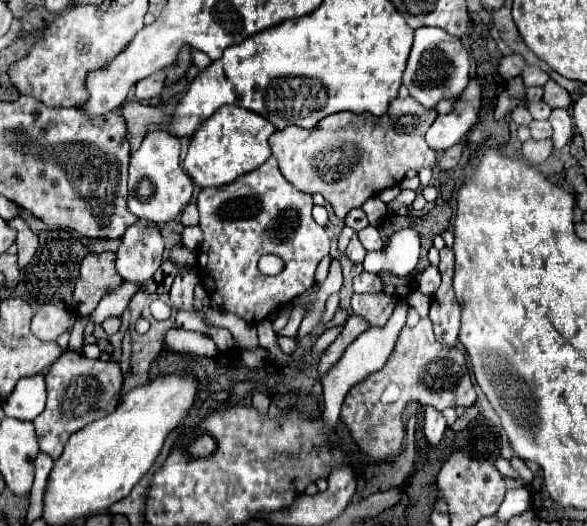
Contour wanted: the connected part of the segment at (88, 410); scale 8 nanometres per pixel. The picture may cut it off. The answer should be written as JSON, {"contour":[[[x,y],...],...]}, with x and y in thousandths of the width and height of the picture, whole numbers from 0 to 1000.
{"contour":[[[111,667],[80,705],[80,774],[56,797],[66,850],[87,873],[101,873],[114,835],[138,812],[186,789],[203,759],[210,740],[210,705],[196,686],[148,683],[141,671]]]}

